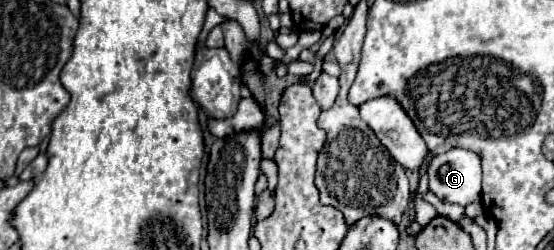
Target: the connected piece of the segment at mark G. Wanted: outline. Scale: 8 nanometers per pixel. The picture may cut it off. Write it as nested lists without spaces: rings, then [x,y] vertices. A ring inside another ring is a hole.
[[[453,148],[437,154],[427,174],[429,192],[443,202],[467,206],[481,198],[481,158],[475,152]]]

